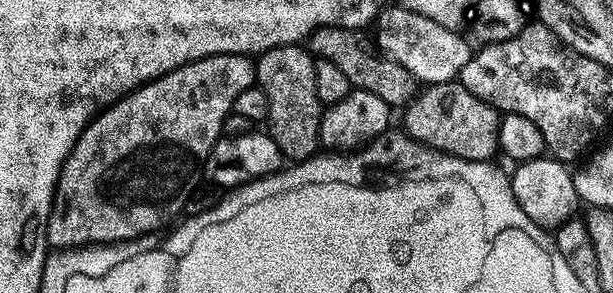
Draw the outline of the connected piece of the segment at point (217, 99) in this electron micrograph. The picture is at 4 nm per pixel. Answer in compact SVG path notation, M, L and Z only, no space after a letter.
M214 54L213 56L198 58L196 62L186 62L184 66L178 66L173 72L163 74L159 78L154 78L152 82L146 82L144 86L139 86L124 98L120 98L118 102L107 107L106 110L98 111L81 132L73 152L65 160L63 171L59 174L55 203L51 206L51 215L46 224L48 247L60 251L68 248L82 248L92 244L114 244L138 240L144 236L154 235L154 230L160 229L159 231L162 231L164 228L170 227L184 213L187 198L193 192L193 188L199 185L209 152L215 147L216 142L223 134L222 122L227 114L234 111L237 96L241 96L241 92L245 92L245 88L256 85L256 82L255 62L248 55Z

